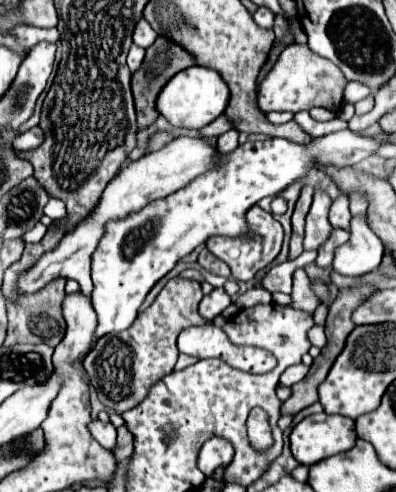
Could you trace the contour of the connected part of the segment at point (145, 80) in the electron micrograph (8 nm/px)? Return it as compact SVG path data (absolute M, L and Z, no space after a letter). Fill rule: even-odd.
M157 36L157 40L147 48L145 60L141 64L141 68L137 72L133 72L131 76L131 88L133 88L133 98L135 98L135 110L137 110L137 124L139 128L147 128L149 124L153 124L159 116L155 102L159 92L163 90L163 86L181 70L193 66L193 54L185 48L181 48L181 44L165 38L165 36Z

